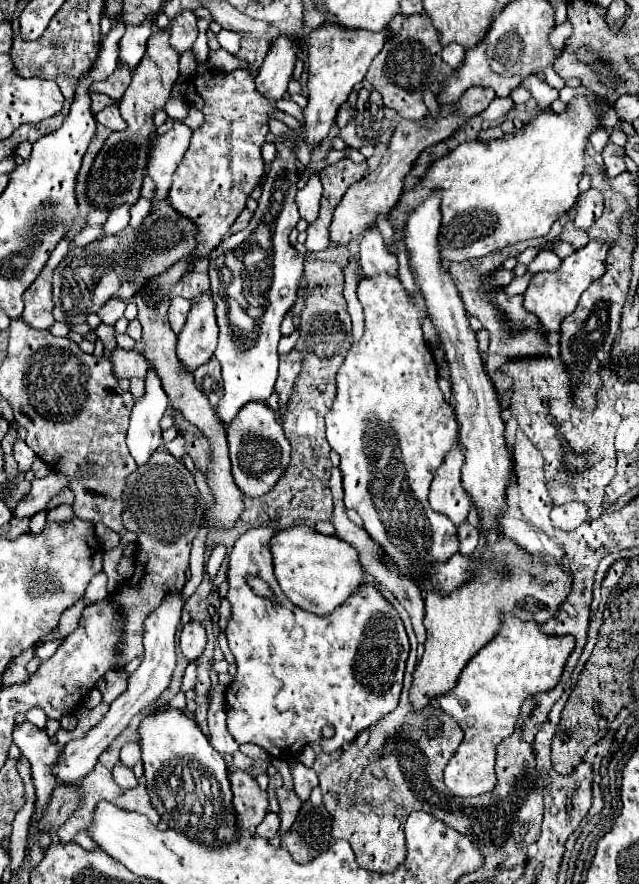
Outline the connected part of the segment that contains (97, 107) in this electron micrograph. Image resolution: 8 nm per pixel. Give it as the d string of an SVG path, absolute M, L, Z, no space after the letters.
M94 93L94 97L92 97L92 109L94 109L94 113L98 113L98 111L102 111L104 107L108 107L108 105L114 105L116 101L112 99L112 97L108 97L106 93Z

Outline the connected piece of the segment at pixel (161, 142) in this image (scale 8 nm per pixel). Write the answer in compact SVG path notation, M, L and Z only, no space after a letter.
M176 121L168 133L158 137L156 147L152 151L152 159L148 163L148 175L156 183L154 201L166 199L172 185L172 175L190 145L190 137L192 137L192 129L180 121Z

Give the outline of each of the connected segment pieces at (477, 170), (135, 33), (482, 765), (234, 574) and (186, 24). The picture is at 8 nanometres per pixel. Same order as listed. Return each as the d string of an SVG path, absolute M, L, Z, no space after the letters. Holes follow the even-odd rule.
M576 95L566 105L564 111L560 113L540 111L522 129L514 129L512 133L506 133L500 139L492 139L490 143L478 139L478 141L468 141L468 143L458 145L446 157L438 159L412 191L402 195L400 203L392 211L392 217L396 219L396 227L402 229L408 209L420 203L430 193L430 189L438 187L442 189L442 231L440 231L440 243L444 245L442 259L448 259L448 261L478 259L492 251L514 245L518 241L548 235L552 223L560 219L562 215L566 215L570 207L576 203L576 197L580 195L578 183L584 173L586 143L590 141L592 131L600 127L600 117L604 109L610 109L610 107L614 105L606 99L596 97L596 101L592 101L584 95Z
M146 23L146 25L128 25L126 27L126 33L124 37L120 39L118 47L120 47L120 55L118 55L118 61L124 63L128 69L136 69L146 53L146 41L152 33L152 23Z
M504 617L504 625L502 625L500 633L490 641L490 645L486 645L486 649L482 649L482 653L478 653L476 657L470 659L470 663L466 665L466 669L462 671L462 675L458 679L458 685L448 695L442 695L436 699L438 705L442 707L442 711L448 713L450 717L454 717L454 721L464 731L464 739L460 743L458 751L454 753L454 757L448 761L448 765L444 769L444 783L454 795L478 797L478 795L490 793L496 787L496 781L498 781L496 773L494 773L496 745L514 733L514 725L520 717L520 707L528 697L534 697L538 693L548 693L558 685L564 665L566 665L574 645L576 645L576 641L572 635L564 635L564 637L546 635L540 631L540 625L536 621L524 623L514 617Z
M258 527L258 529L252 529L248 533L244 533L232 547L232 553L228 557L228 573L226 573L226 579L228 579L228 593L226 593L226 601L230 601L230 611L232 611L232 617L228 621L228 627L226 627L226 637L228 637L228 643L230 643L230 651L232 655L236 657L236 679L226 687L226 715L228 715L228 731L232 733L232 737L238 741L238 743L254 743L258 747L262 747L270 757L274 759L284 759L284 761L290 761L294 759L296 755L290 755L290 751L300 751L304 745L310 745L310 743L318 743L322 745L322 751L324 753L334 753L338 751L340 747L348 745L354 741L354 737L372 727L374 723L378 723L386 713L394 711L396 705L398 705L398 699L400 699L400 691L402 691L402 677L404 677L404 665L406 665L406 659L408 659L408 653L410 653L410 643L408 643L408 635L404 631L404 625L402 625L402 619L398 615L398 611L394 609L394 605L382 597L382 593L370 585L370 583L364 583L358 587L356 593L352 593L348 597L346 603L342 603L338 609L334 609L334 613L330 615L314 615L314 613L306 613L302 609L298 609L296 605L292 605L284 593L280 591L278 587L278 581L274 577L274 571L272 571L272 555L270 555L270 539L276 531L272 529L266 529L266 527ZM248 577L262 577L268 587L274 591L274 601L268 599L268 597L262 597L262 595L256 595L252 591L252 587L248 585ZM324 725L334 725L336 733L332 739L326 739L322 737L322 727Z
M182 13L170 23L170 43L178 53L192 49L198 37L198 17L194 13Z

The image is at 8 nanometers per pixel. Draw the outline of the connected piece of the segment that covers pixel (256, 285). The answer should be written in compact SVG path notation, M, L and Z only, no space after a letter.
M290 129L286 135L278 135L276 145L276 159L270 163L270 169L266 173L266 181L262 185L262 197L258 201L258 209L250 221L250 225L238 233L232 233L228 239L224 239L218 249L210 253L210 293L216 303L216 319L220 327L218 347L214 351L214 357L222 365L222 379L224 379L224 397L216 407L218 417L224 425L228 425L236 413L248 403L248 401L266 401L272 391L278 377L278 341L280 341L280 323L286 315L286 311L296 303L298 289L302 281L302 263L304 257L290 247L288 235L296 227L300 215L294 203L294 197L298 193L298 157L296 147L300 145L298 133Z

